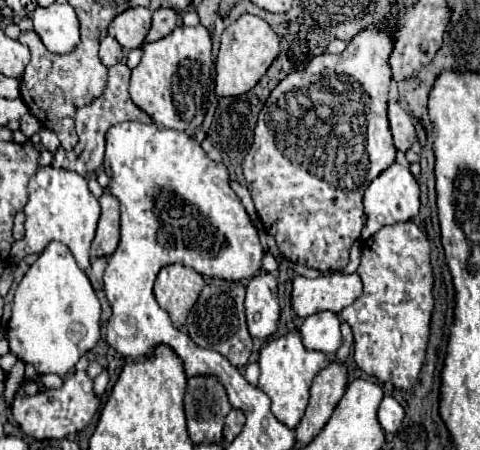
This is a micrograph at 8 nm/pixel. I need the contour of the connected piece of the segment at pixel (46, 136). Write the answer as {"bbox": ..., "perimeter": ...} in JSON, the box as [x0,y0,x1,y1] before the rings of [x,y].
{"bbox":[39,129,61,153],"perimeter":[[[43,129],[39,135],[41,135],[41,143],[43,143],[43,147],[45,147],[45,149],[49,149],[51,153],[55,153],[55,151],[59,149],[59,145],[61,145],[61,143],[59,143],[57,135],[55,135],[51,129]]]}

